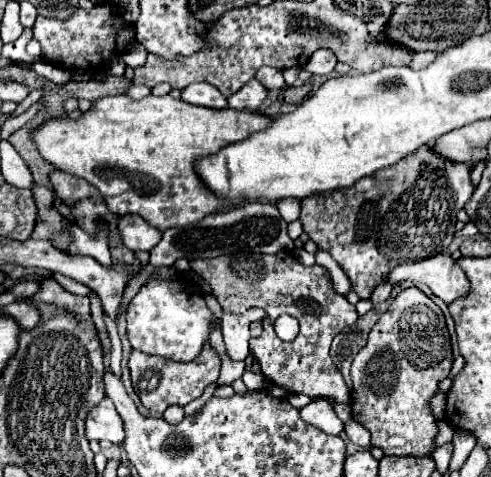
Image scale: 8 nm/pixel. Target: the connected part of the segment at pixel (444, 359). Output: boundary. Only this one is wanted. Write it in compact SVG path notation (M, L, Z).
M403 290L373 326L367 346L351 366L351 412L353 420L371 432L371 446L381 448L385 456L429 456L439 432L431 398L451 366L451 338L443 312L421 290Z

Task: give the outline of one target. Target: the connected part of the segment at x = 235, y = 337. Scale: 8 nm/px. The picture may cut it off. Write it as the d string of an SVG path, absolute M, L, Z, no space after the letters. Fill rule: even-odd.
M251 308L244 314L221 312L221 332L231 360L245 360L249 356L249 326L254 320L262 320L265 316L262 308Z

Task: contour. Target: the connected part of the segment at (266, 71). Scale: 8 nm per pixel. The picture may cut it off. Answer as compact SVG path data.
M261 68L255 78L257 78L267 90L283 90L283 88L285 88L285 80L283 80L281 70L275 70L275 68Z

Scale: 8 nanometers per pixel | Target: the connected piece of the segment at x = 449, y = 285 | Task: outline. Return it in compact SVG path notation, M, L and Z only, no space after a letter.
M441 252L429 260L397 266L393 270L393 276L389 276L389 282L395 284L401 280L427 284L431 292L439 296L445 304L453 304L457 298L467 296L471 286L465 272L459 268L449 252Z

